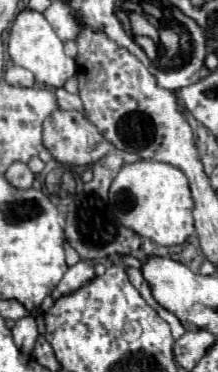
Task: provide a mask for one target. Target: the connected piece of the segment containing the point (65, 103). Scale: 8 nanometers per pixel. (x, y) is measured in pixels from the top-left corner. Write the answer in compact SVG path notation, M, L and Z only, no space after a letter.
M57 89L55 93L57 93L57 105L61 109L77 109L77 111L83 111L83 103L81 103L79 95L71 95L65 89Z

